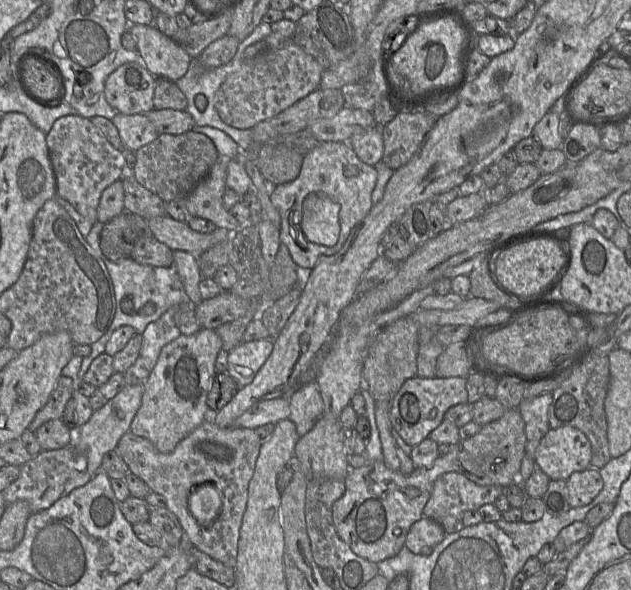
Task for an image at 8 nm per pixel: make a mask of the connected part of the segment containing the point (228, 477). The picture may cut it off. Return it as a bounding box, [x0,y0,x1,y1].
[115,419,262,569]

